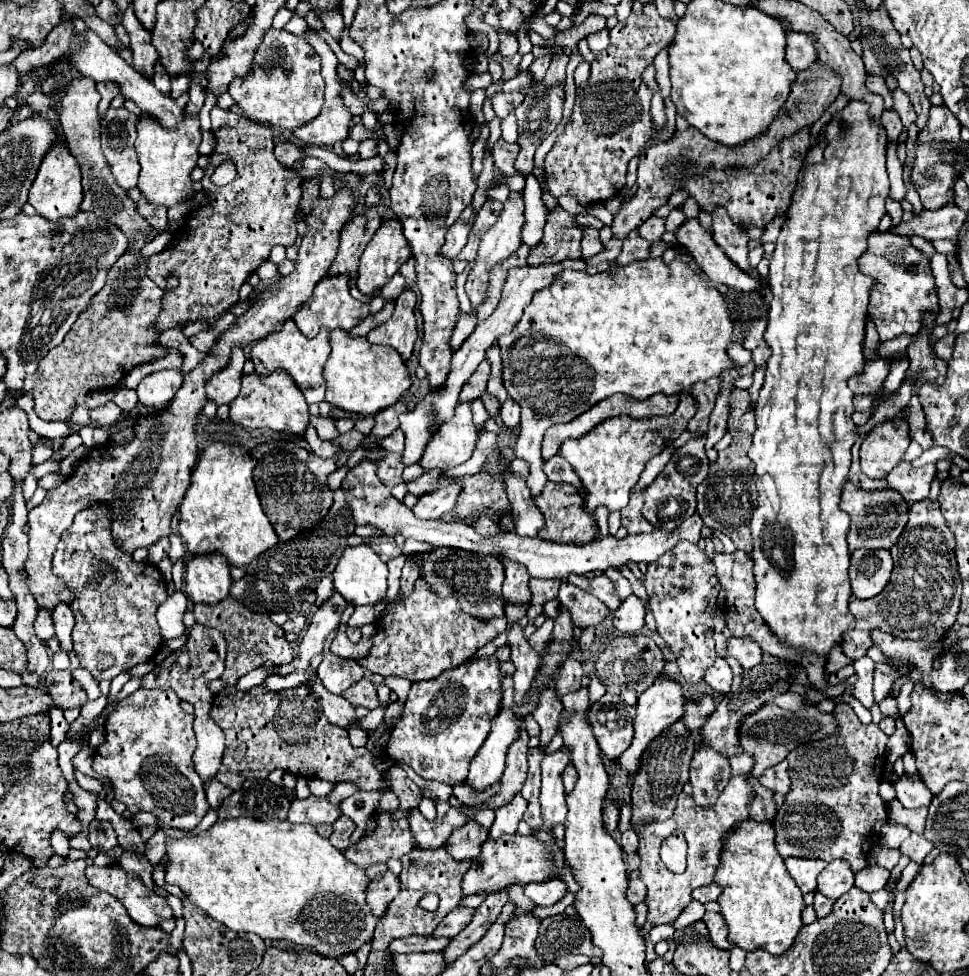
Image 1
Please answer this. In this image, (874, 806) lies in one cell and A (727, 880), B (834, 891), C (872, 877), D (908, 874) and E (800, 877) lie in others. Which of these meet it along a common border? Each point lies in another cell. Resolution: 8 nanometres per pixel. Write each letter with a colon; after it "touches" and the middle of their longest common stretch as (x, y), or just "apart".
A: touches (774, 842)
B: touches (843, 861)
C: touches (863, 868)
D: apart
E: touches (807, 857)

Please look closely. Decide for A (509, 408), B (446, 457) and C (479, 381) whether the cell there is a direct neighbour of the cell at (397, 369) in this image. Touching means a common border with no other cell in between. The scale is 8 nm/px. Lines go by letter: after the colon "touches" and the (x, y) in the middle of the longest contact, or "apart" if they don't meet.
A: apart
B: apart
C: apart

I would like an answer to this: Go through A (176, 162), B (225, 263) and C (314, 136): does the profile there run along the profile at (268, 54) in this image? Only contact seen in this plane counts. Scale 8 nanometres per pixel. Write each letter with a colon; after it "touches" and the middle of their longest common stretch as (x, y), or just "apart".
A: apart
B: touches (254, 119)
C: touches (324, 86)

